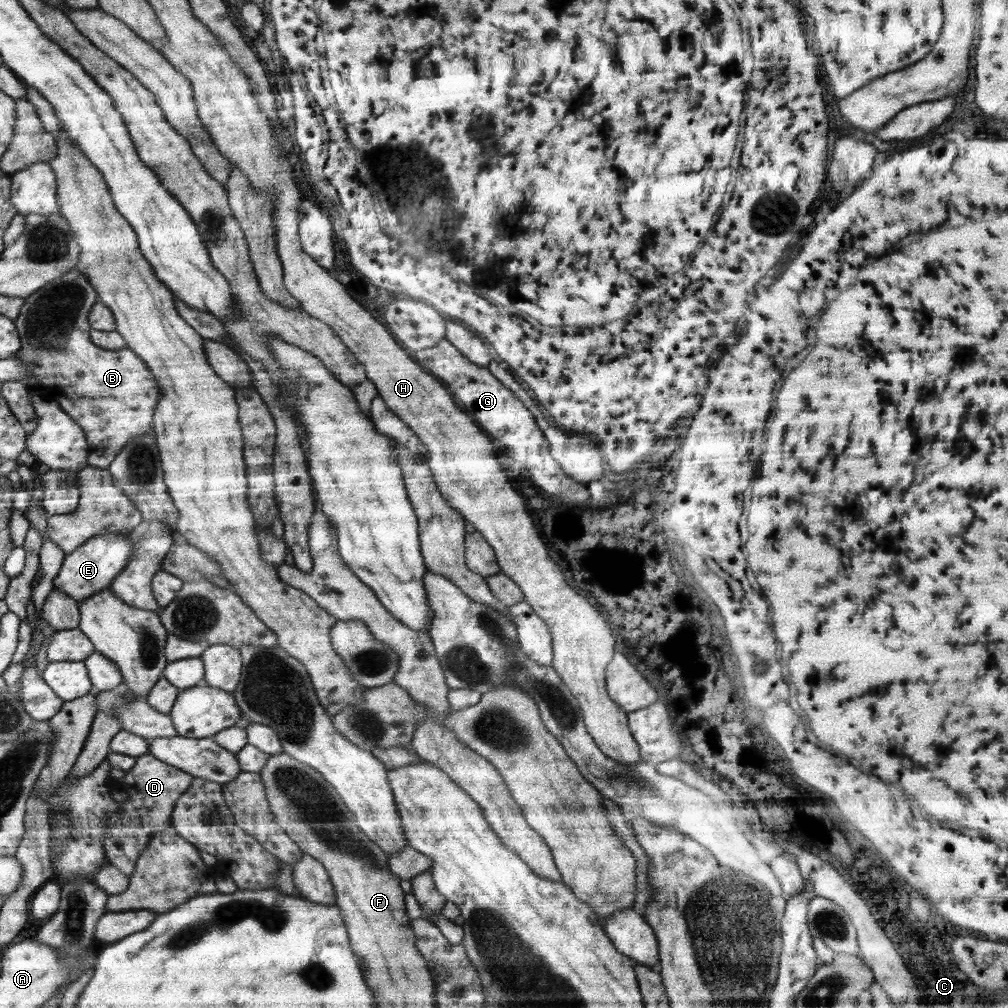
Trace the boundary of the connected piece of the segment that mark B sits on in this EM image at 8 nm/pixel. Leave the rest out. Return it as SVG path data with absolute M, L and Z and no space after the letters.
M75 268L28 296L14 322L22 338L22 349L18 356L28 366L28 374L31 376L31 382L26 384L26 388L31 394L36 393L46 400L59 402L62 410L71 415L86 434L90 447L89 464L106 468L133 438L152 432L161 392L151 370L135 351L128 346L106 350L91 341L90 312L98 301L95 289Z

